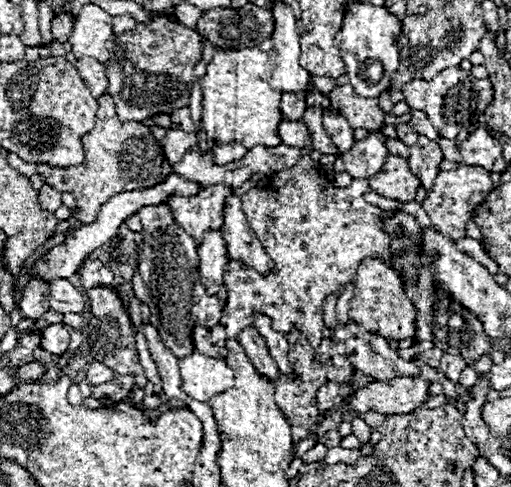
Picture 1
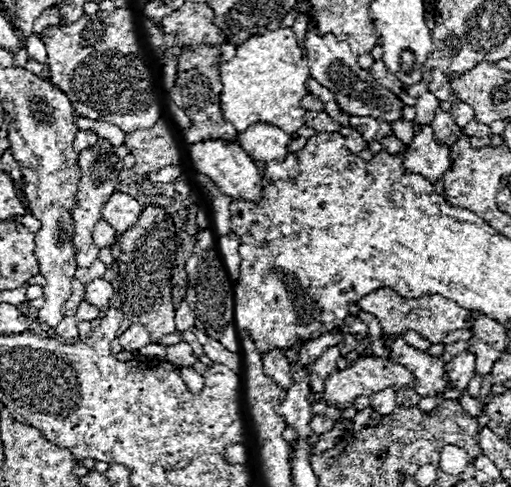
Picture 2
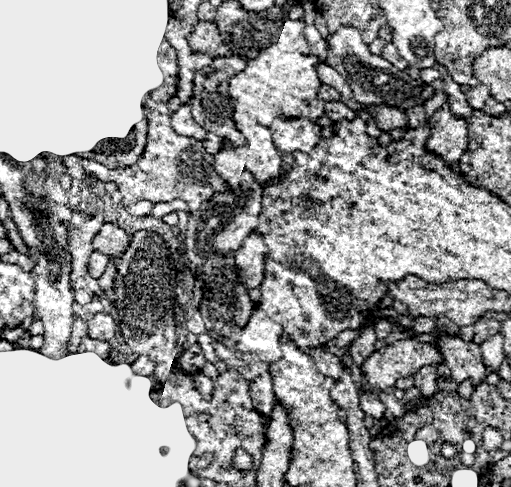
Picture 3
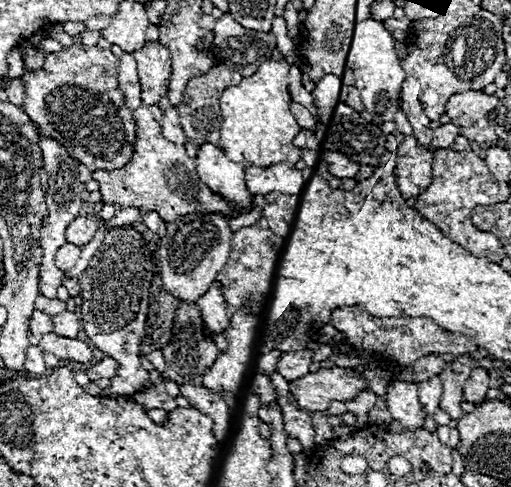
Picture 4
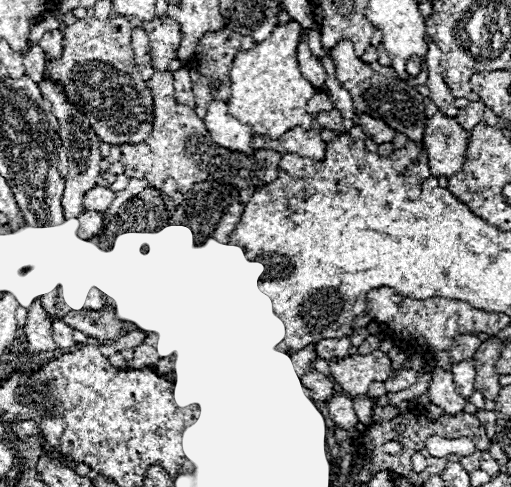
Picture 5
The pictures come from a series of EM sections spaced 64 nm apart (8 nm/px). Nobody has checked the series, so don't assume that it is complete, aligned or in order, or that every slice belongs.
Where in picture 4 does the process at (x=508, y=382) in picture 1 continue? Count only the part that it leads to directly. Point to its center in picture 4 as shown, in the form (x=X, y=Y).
(x=476, y=388)

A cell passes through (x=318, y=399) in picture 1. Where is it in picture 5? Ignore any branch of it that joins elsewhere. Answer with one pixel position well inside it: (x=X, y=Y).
(x=329, y=348)

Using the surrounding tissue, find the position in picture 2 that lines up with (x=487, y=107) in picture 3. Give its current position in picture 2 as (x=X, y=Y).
(x=472, y=127)

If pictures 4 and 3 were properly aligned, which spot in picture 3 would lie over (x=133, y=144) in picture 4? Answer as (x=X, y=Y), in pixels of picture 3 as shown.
(x=148, y=140)

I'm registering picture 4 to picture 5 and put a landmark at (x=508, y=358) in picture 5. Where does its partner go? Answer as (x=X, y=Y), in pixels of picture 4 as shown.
(x=474, y=381)

